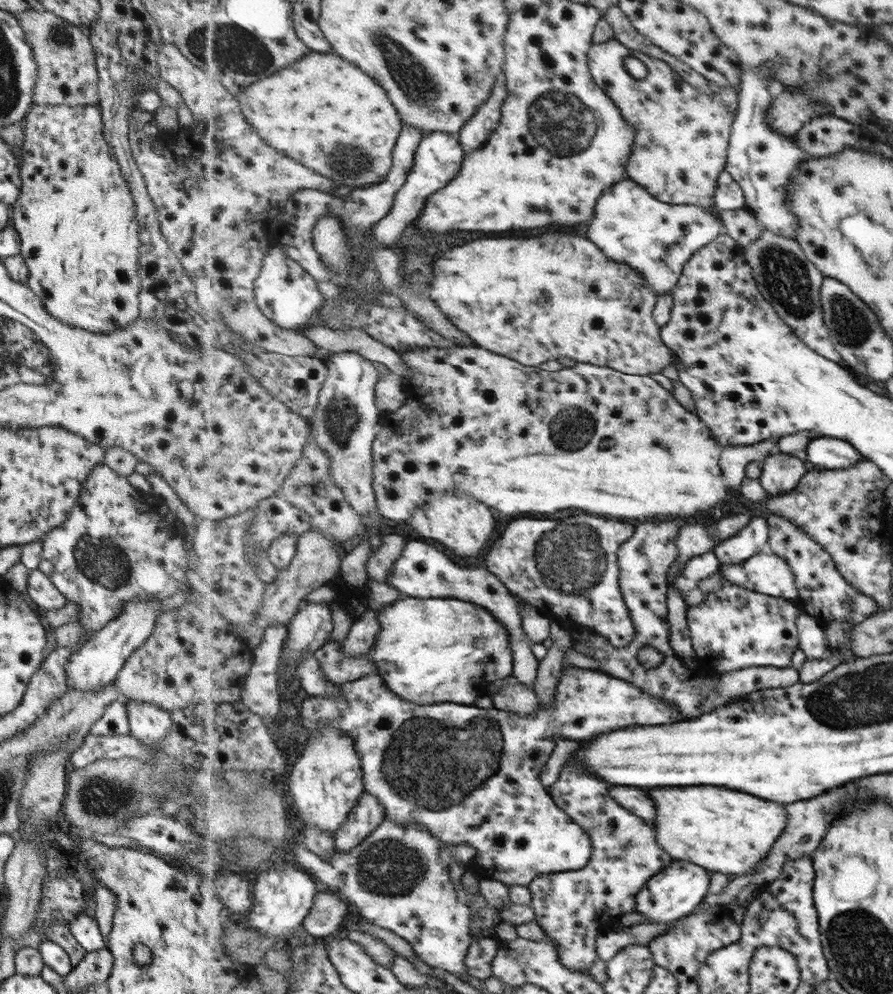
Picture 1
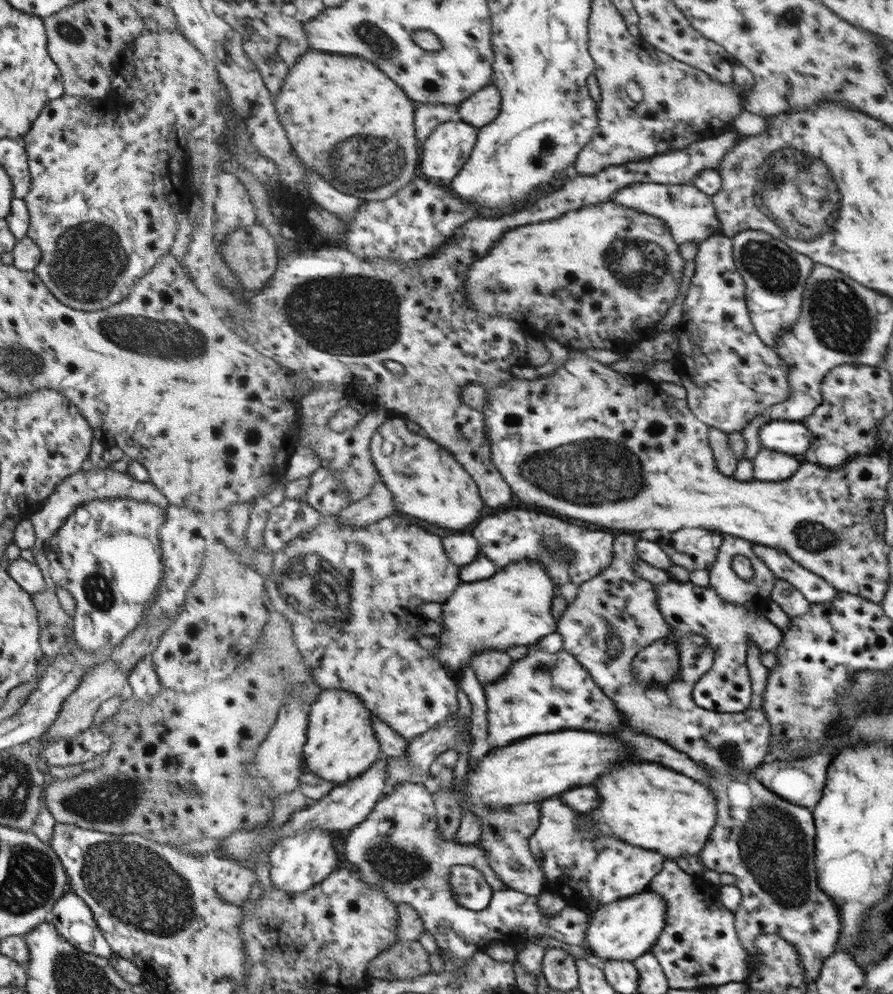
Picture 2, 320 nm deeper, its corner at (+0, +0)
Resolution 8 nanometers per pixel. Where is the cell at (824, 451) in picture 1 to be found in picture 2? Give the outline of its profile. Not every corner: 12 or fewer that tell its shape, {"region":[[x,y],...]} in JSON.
{"region":[[772,419],[760,428],[764,449],[802,459],[813,433],[800,421]]}

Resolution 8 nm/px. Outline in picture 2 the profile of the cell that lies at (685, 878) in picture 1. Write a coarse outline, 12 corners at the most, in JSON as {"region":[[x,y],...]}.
{"region":[[645,890],[599,906],[585,945],[603,962],[648,954],[668,901]]}

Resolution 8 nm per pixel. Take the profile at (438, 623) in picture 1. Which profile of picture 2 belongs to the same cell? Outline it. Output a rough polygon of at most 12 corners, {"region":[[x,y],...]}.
{"region":[[531,559],[461,583],[432,651],[445,670],[558,630]]}

